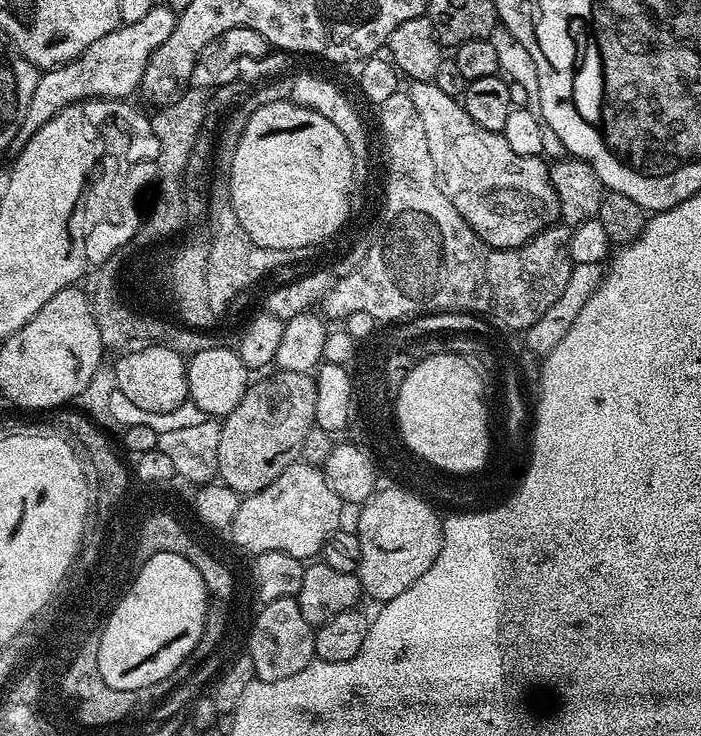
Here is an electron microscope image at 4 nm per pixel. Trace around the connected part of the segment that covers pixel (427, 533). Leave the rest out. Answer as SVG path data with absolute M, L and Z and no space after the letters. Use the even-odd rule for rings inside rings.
M401 486L397 491L388 492L381 487L358 508L360 517L354 531L358 546L362 546L358 573L360 587L363 595L375 602L398 598L402 590L410 590L410 586L414 586L414 582L434 566L434 558L438 558L438 550L442 550L442 539L438 536L442 521L438 518L437 509L412 490Z

